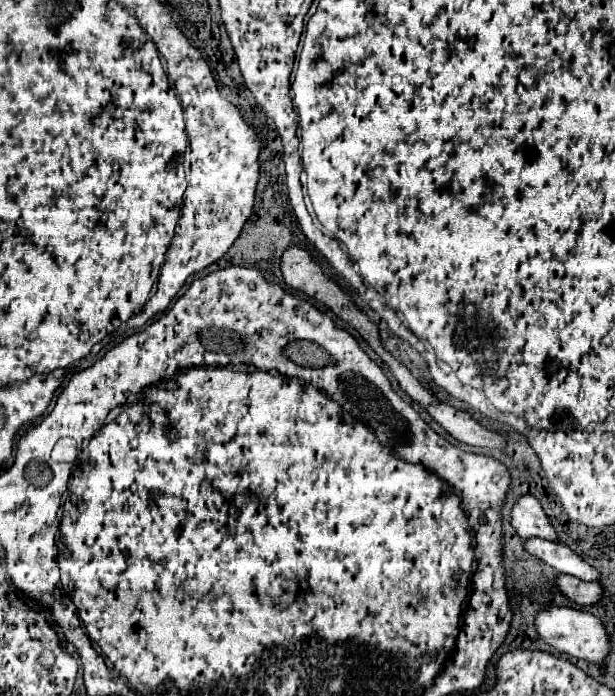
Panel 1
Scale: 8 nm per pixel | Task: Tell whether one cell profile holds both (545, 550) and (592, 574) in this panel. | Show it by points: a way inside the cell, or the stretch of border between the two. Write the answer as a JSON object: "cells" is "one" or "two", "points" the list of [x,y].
{"cells":"one","points":[[568,563]]}

